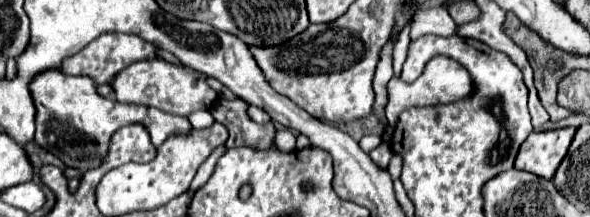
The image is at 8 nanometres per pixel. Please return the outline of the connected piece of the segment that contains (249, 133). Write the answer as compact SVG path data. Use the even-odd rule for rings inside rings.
M217 99L211 107L211 115L217 123L223 123L229 131L227 147L241 147L241 145L257 145L257 147L269 147L275 137L273 123L257 125L247 115L247 103L241 99Z

